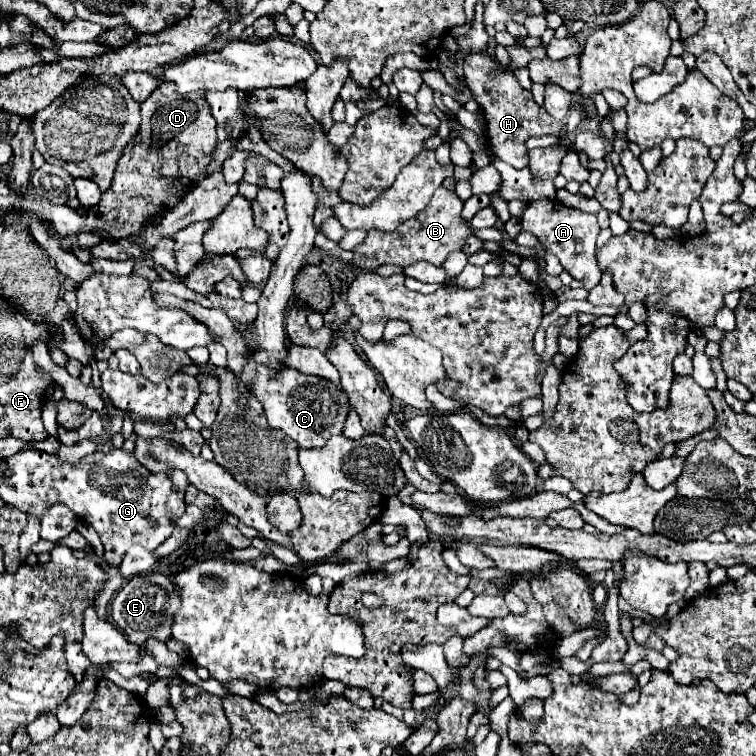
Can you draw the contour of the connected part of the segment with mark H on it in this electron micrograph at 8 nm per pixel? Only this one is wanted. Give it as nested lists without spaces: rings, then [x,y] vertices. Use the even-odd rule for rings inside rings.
[[[471,54],[465,58],[465,78],[467,78],[467,86],[473,92],[473,100],[479,104],[479,108],[483,110],[483,118],[485,118],[485,126],[487,126],[487,142],[489,142],[489,150],[495,158],[521,168],[525,166],[525,153],[528,150],[525,142],[531,136],[557,136],[561,134],[563,124],[555,118],[551,118],[545,108],[539,108],[531,96],[529,90],[521,88],[521,84],[517,82],[515,74],[503,66],[499,66],[489,54]],[[497,70],[501,72],[499,76],[491,76],[491,72]]]

